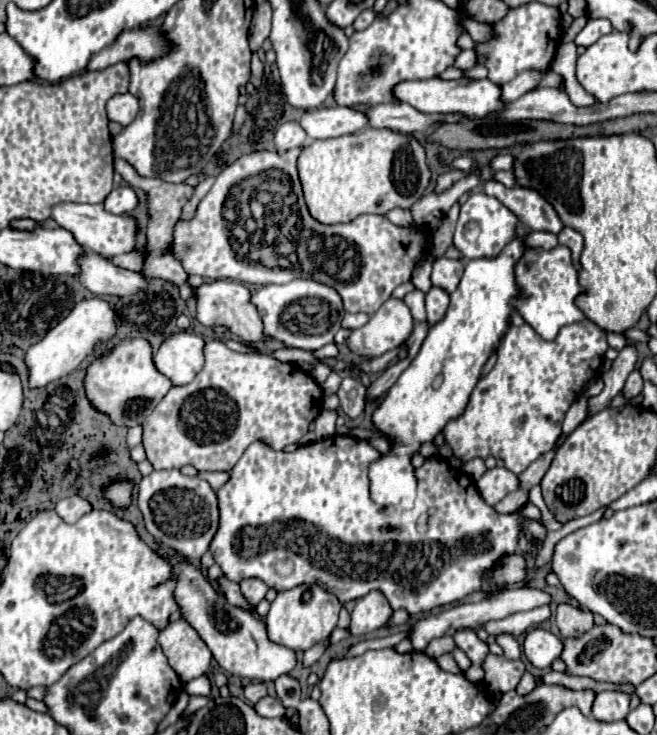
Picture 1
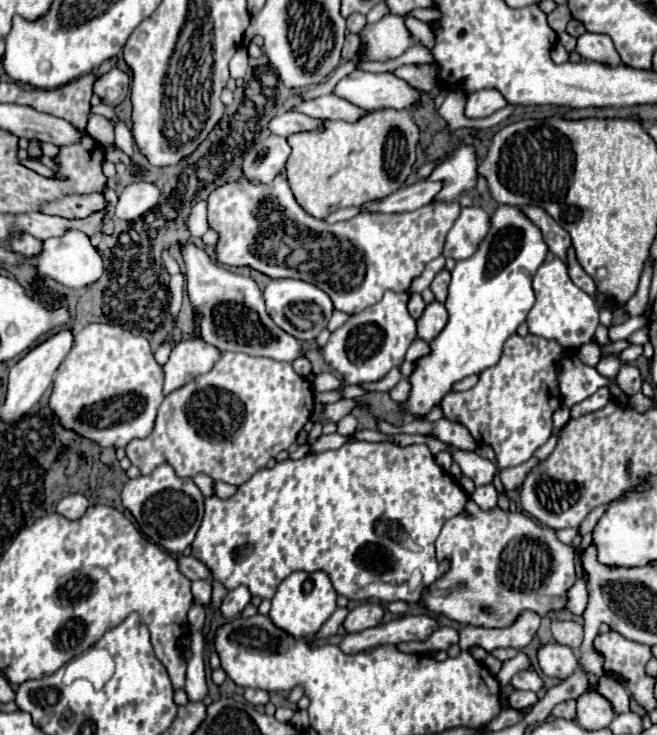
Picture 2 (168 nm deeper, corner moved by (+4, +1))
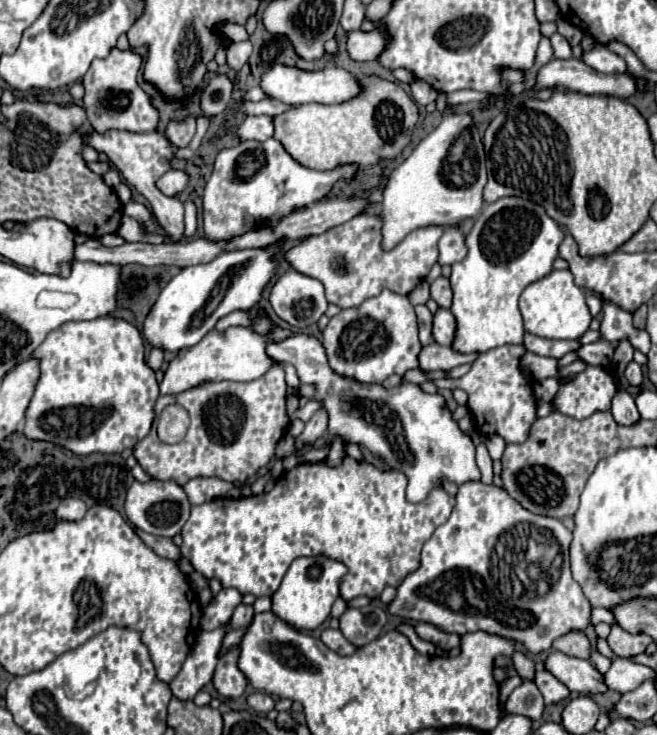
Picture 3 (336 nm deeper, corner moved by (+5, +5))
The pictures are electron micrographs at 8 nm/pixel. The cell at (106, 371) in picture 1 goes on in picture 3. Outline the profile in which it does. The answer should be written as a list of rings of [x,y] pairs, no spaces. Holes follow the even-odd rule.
[[[107,316],[61,324],[33,352],[33,358],[39,360],[39,380],[25,412],[23,434],[29,440],[53,442],[77,456],[87,456],[93,452],[121,454],[149,434],[159,386],[155,372],[145,364],[145,344],[141,332],[129,322]]]

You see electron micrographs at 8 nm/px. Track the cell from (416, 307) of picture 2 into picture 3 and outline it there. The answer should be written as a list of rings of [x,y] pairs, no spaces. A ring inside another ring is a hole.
[[[415,306],[415,312],[417,312],[417,318],[419,318],[419,338],[421,338],[421,344],[427,346],[427,344],[433,342],[433,334],[431,334],[433,314],[427,310],[427,306]]]

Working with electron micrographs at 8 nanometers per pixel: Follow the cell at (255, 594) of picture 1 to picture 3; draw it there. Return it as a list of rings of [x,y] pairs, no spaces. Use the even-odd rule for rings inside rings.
[[[221,588],[221,592],[213,598],[201,616],[201,630],[215,630],[227,624],[239,602],[241,594],[235,588]]]

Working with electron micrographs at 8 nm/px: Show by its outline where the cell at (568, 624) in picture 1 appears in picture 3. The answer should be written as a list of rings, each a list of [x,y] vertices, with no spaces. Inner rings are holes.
[[[567,632],[565,636],[555,640],[553,648],[567,656],[575,656],[581,660],[589,660],[591,656],[591,644],[583,632]]]

